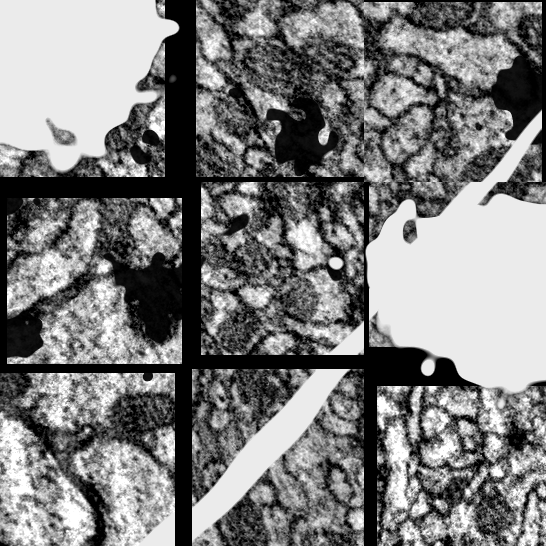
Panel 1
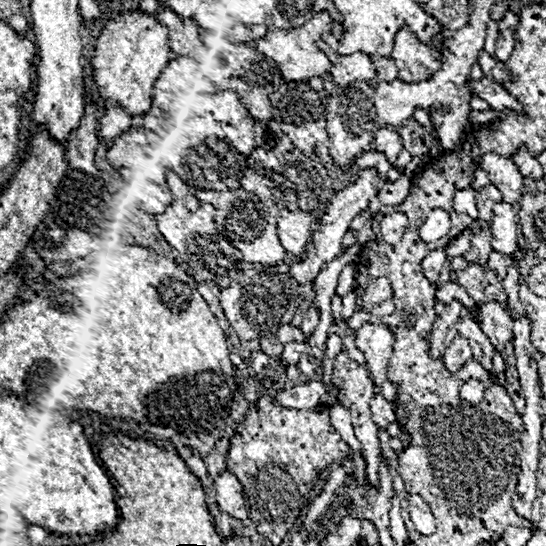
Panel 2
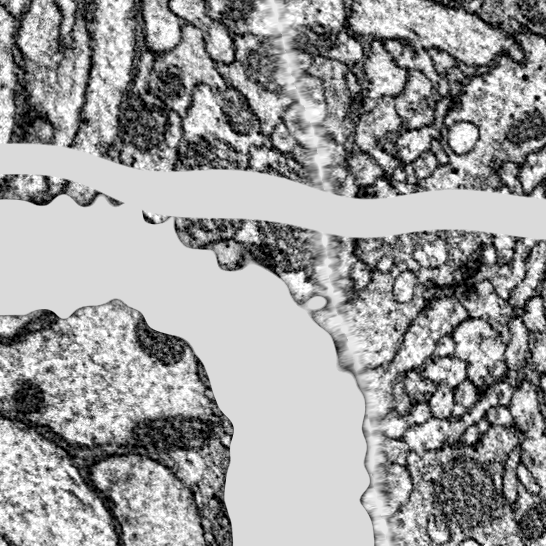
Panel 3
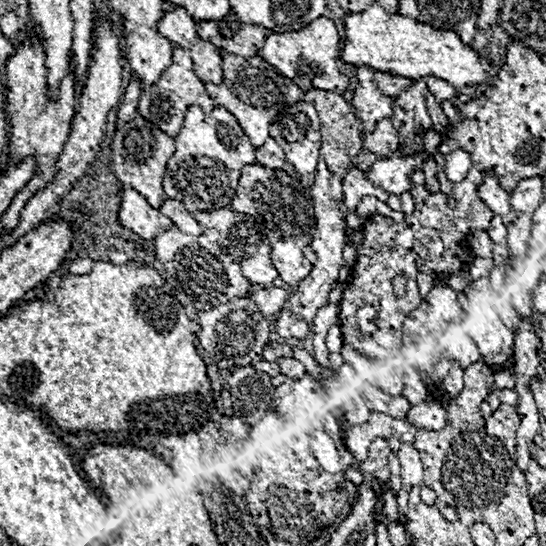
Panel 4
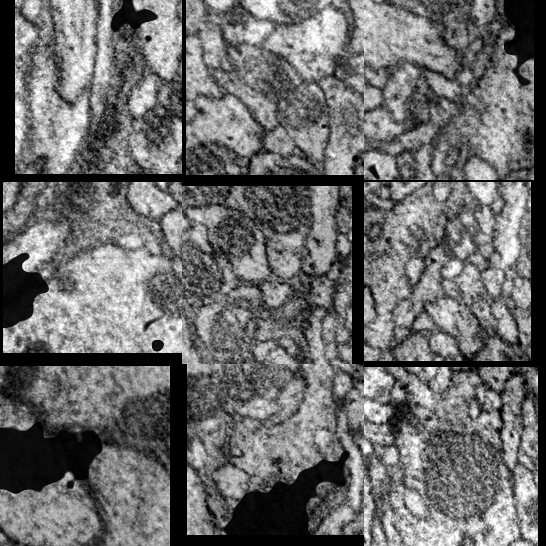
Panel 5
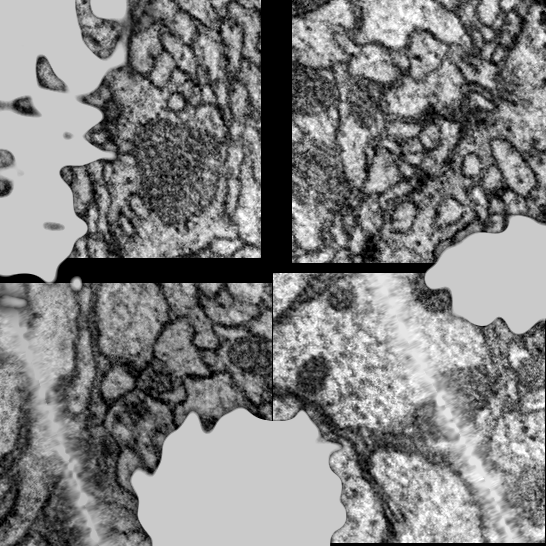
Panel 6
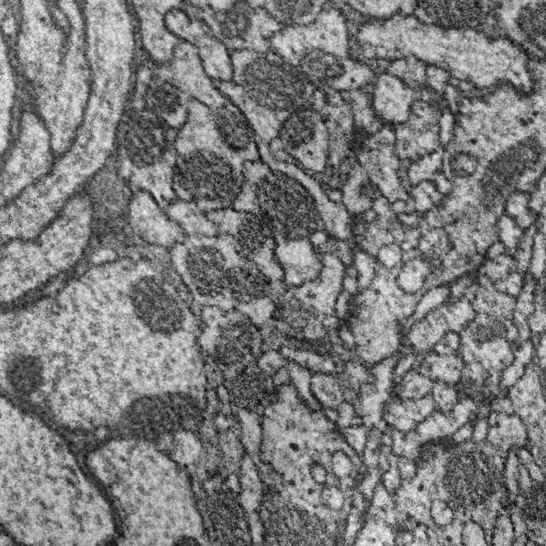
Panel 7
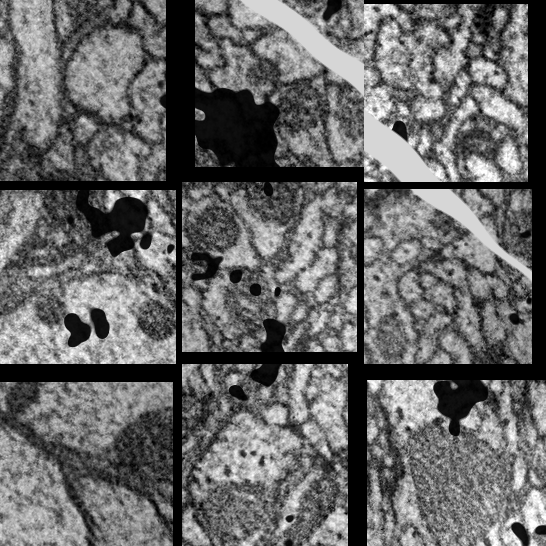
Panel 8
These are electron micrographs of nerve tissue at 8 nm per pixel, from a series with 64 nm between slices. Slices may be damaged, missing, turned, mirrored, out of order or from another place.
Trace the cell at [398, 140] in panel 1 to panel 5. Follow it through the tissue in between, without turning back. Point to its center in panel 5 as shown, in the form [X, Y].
[396, 94]

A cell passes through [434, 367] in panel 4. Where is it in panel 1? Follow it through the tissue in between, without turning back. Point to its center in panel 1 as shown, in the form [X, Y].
[434, 422]

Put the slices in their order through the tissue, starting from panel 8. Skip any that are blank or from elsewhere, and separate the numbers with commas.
8, 2, 6, 5, 4, 3, 7, 1

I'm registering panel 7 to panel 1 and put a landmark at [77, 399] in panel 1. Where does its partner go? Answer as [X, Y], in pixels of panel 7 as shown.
[91, 397]

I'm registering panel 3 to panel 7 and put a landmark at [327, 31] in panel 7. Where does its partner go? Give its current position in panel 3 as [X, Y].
[326, 3]

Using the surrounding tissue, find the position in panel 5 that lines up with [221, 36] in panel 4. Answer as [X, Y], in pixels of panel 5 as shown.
[230, 25]

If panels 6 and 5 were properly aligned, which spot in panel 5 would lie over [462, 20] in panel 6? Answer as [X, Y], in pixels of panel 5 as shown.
[436, 37]

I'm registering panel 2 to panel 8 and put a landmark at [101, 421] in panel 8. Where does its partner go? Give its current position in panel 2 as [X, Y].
[127, 381]

